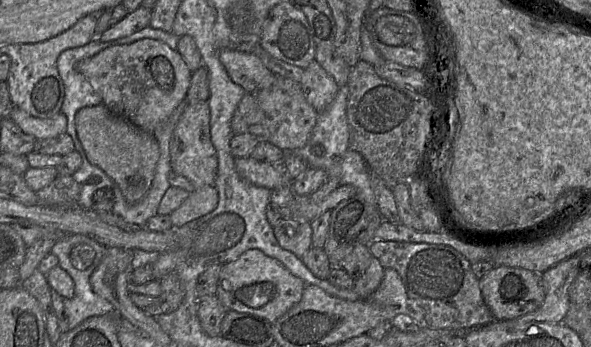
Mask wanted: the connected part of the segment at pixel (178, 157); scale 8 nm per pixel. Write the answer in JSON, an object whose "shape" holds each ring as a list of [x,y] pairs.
{"shape":[[[207,101],[189,103],[177,122],[170,141],[172,171],[186,177],[196,188],[212,186],[218,159],[210,135],[210,109]]]}

